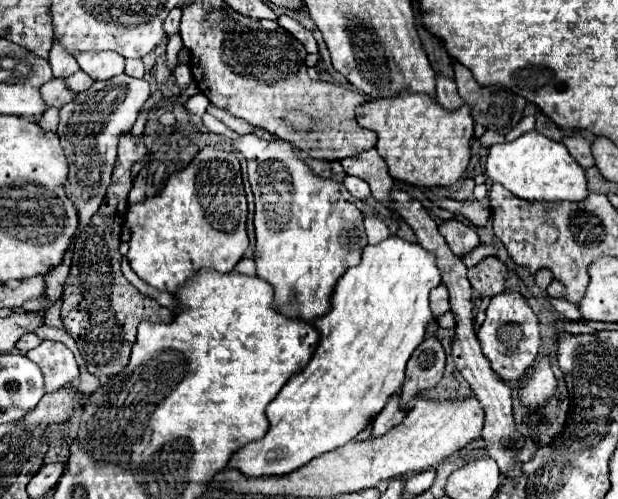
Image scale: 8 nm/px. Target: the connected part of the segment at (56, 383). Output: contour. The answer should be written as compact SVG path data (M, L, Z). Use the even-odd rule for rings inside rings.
M45 340L37 348L29 350L27 358L41 368L45 378L45 392L53 392L79 376L75 356L61 342Z

